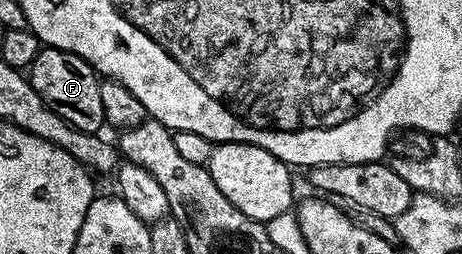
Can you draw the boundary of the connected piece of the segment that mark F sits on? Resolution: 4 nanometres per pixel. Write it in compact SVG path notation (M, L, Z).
M42 48L27 69L27 76L39 99L68 124L84 133L100 134L106 128L103 99L99 95L99 74L79 55L62 49Z

